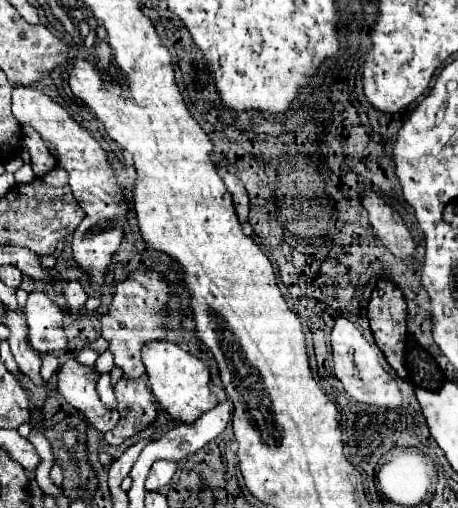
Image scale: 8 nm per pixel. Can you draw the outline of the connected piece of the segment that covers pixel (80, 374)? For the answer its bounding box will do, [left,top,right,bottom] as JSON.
[58,360,118,432]

